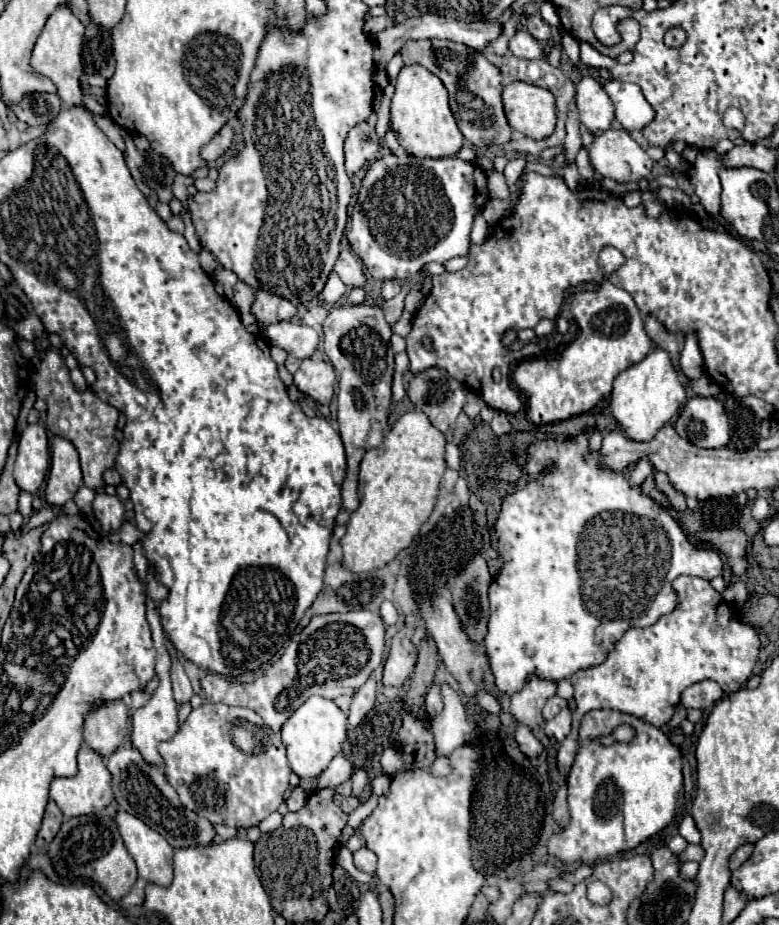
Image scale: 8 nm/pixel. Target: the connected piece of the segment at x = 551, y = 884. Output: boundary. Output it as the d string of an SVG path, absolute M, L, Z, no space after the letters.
M554 877L554 879L550 879L548 881L548 889L550 891L556 891L556 893L570 893L572 889L574 889L574 885L572 883L568 883L568 881L564 881L562 877Z

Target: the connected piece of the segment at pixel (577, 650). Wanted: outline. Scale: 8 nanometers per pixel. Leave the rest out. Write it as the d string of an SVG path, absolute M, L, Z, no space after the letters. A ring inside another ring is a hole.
M582 433L576 439L568 439L564 443L542 441L538 445L530 445L526 449L526 471L530 473L532 479L524 489L514 491L502 503L502 511L500 511L500 517L496 523L496 535L498 535L498 553L504 563L502 563L500 575L490 585L490 621L488 621L488 635L484 639L484 647L486 647L490 671L494 675L494 683L498 687L498 691L506 693L506 695L518 693L532 677L540 677L540 679L548 679L548 681L562 681L562 679L568 679L578 669L600 665L606 659L606 655L614 649L616 641L624 635L624 631L628 631L632 627L650 627L664 613L670 613L674 609L676 593L672 589L672 581L678 575L694 575L694 577L702 577L708 581L722 575L720 555L714 549L694 547L686 539L680 525L668 515L668 511L664 511L650 497L642 495L640 487L628 485L630 471L624 475L616 475L616 473L608 473L608 469L600 469L600 465L598 465L600 455L588 453L588 437L590 437L590 433ZM548 463L554 463L554 471L544 475L542 469ZM578 541L580 541L580 573L578 573Z

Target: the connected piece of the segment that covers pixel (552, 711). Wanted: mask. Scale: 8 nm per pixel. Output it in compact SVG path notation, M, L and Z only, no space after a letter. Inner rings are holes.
M554 695L554 697L550 697L550 699L546 701L542 715L544 715L546 719L552 719L552 717L554 717L556 713L560 713L560 709L564 709L566 705L568 705L568 701L566 701L566 699L562 699L562 697Z

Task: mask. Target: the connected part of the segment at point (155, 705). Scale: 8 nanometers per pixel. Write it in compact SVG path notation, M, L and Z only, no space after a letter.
M148 599L148 623L152 627L152 639L154 639L154 647L158 651L158 657L156 657L156 675L160 679L160 685L158 689L152 693L152 697L148 699L148 703L144 707L138 707L132 715L132 743L136 749L140 749L140 753L144 755L144 759L148 763L154 763L154 765L164 765L164 761L160 761L160 753L158 753L158 743L160 741L168 741L168 737L174 737L176 735L176 729L178 729L178 705L174 701L174 695L172 695L172 685L170 685L170 657L166 653L166 637L164 637L164 631L162 631L162 625L160 625L160 617L158 613L154 611L154 603Z

